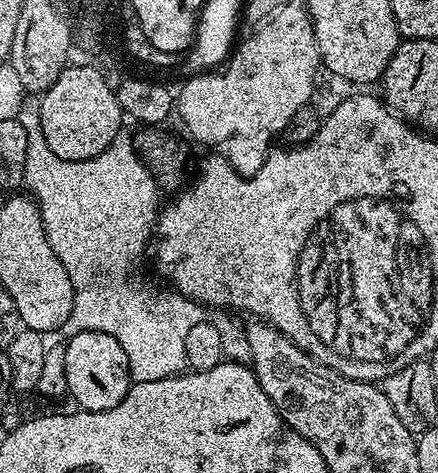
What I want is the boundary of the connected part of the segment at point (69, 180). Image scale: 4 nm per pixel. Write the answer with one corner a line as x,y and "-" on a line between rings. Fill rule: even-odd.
24,96
17,120
21,127
25,127
25,139
29,139
29,147
25,150
25,185
26,188
31,188
29,193
39,207
49,247
53,247
53,255
61,259
73,290
73,300
70,302
67,322
63,324
62,332
70,335
81,331
101,331
105,335
113,335
113,339
121,343
121,351
125,351
129,359
132,382
165,379
184,372
187,369
185,339
192,327
197,327
197,323
205,320
204,306
190,297
184,297
178,291
150,293
137,282
131,281
135,264
142,259
146,249
148,252
157,220
155,176
148,171
134,140
126,135
115,137
110,147
93,159
57,159
57,155
49,151
49,143
45,143
39,102
38,96

